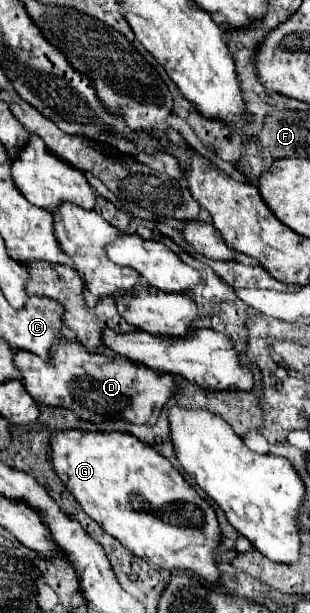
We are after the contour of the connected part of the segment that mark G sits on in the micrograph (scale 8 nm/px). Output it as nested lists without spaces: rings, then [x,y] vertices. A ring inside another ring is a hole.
[[[64,431],[52,437],[52,465],[64,485],[72,491],[84,513],[92,517],[106,533],[116,537],[136,557],[148,561],[158,569],[168,571],[192,571],[210,583],[220,581],[216,563],[216,549],[222,541],[216,513],[208,501],[204,501],[172,467],[164,455],[148,447],[140,439],[128,433],[90,433],[90,431]]]

